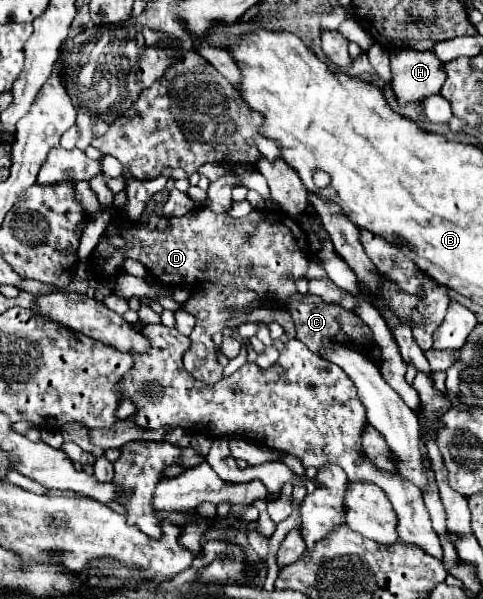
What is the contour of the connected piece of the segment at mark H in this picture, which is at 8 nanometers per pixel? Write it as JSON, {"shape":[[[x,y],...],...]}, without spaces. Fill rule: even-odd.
{"shape":[[[392,52],[392,90],[400,104],[422,102],[426,96],[440,92],[446,72],[434,52]]]}

